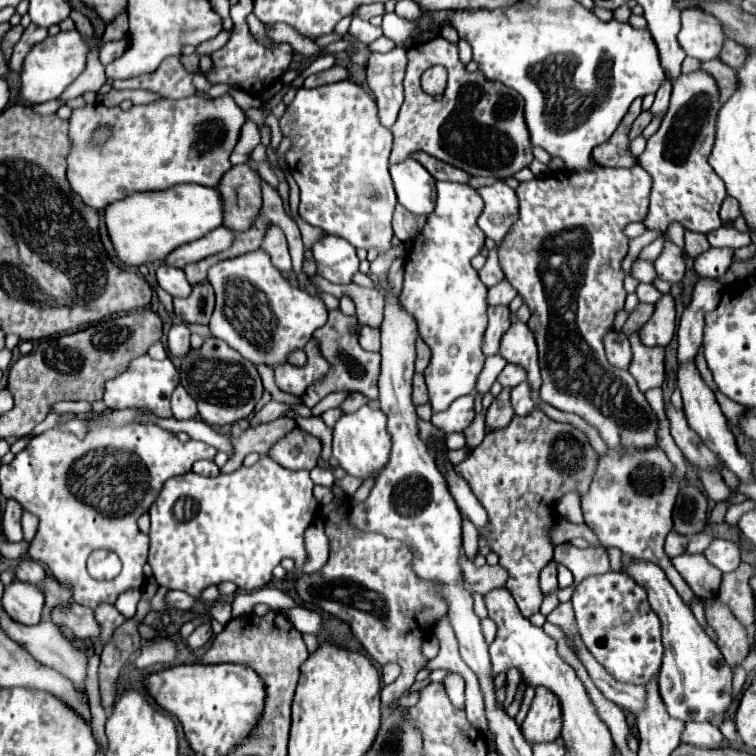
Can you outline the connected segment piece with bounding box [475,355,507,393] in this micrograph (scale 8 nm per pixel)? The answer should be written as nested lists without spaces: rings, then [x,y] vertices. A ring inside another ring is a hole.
[[[501,355],[489,357],[489,359],[485,361],[485,367],[483,367],[479,379],[477,379],[475,389],[477,389],[479,393],[481,393],[483,389],[485,389],[483,393],[489,393],[489,391],[491,391],[491,385],[495,383],[495,379],[497,379],[497,375],[499,375],[499,371],[501,371],[505,365],[507,365],[507,361],[505,361]]]

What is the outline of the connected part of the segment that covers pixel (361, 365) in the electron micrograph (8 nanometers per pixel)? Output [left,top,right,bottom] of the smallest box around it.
[301,309,379,407]

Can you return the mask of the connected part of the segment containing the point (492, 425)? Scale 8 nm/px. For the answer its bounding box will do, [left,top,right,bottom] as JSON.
[485,389,513,431]

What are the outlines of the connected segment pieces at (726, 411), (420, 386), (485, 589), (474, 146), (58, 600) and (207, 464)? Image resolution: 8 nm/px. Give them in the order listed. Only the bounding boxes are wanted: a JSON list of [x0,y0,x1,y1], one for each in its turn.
[[715,391,747,425],[413,373,427,405],[461,557,507,593],[391,37,533,179],[45,575,71,613],[193,459,221,477]]

